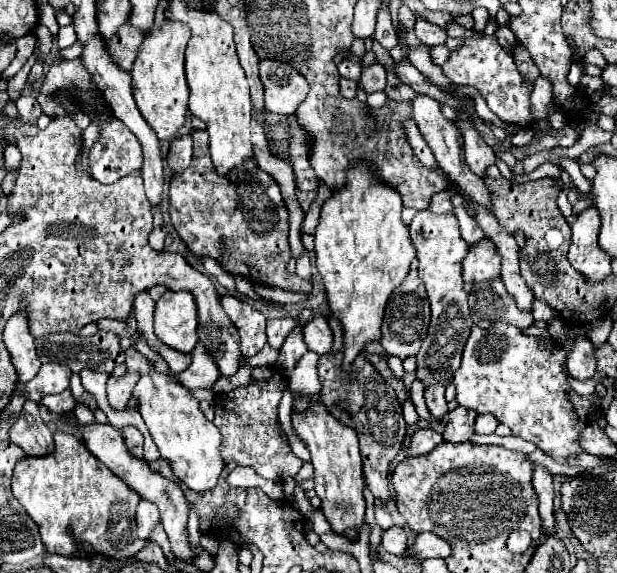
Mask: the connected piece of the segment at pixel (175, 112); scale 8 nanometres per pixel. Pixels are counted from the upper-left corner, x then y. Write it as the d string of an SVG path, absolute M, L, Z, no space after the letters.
M166 20L164 26L154 26L142 40L138 56L132 64L132 92L136 106L148 126L160 140L172 140L184 124L188 112L188 86L184 76L184 50L192 32L180 22Z

